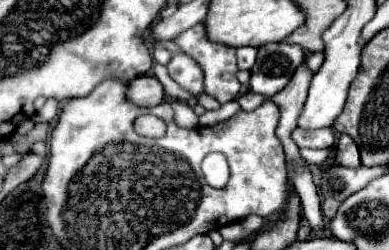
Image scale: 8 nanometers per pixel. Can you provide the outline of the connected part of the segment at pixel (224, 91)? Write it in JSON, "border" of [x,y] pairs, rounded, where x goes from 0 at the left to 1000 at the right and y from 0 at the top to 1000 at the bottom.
{"border":[[[504,96],[504,104],[483,112],[458,152],[447,152],[447,176],[458,176],[468,208],[488,216],[519,264],[530,376],[550,384],[566,416],[581,416],[581,408],[612,392],[622,336],[607,312],[607,288],[612,288],[612,272],[607,272],[607,192],[576,184],[576,176],[560,176],[560,168],[540,168],[535,144],[530,144],[530,104],[524,96]]]}

